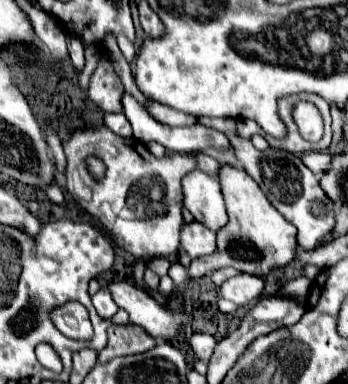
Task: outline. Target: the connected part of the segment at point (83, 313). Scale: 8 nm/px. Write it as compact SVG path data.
M68 302L56 308L52 314L52 322L64 336L72 340L92 338L92 324L88 318L88 310L80 302Z

